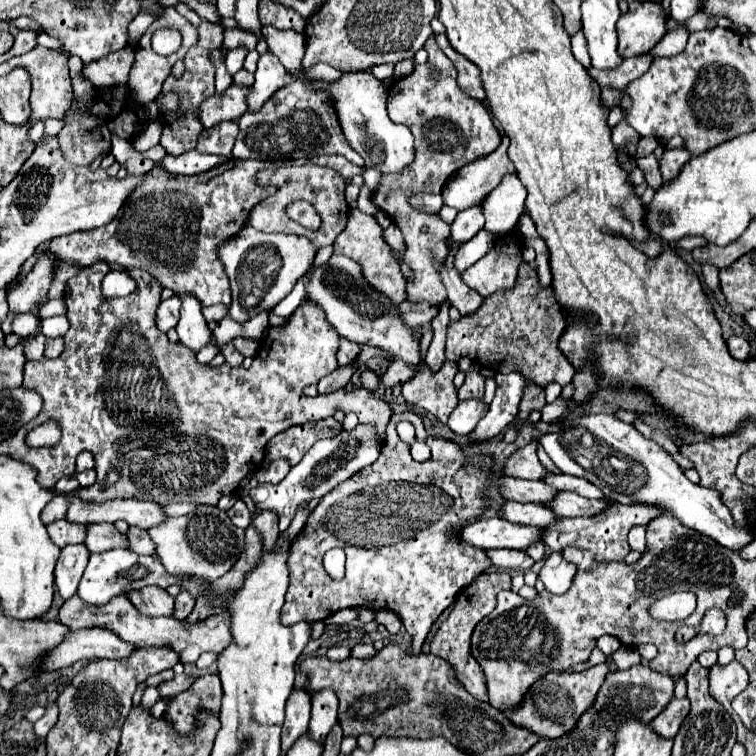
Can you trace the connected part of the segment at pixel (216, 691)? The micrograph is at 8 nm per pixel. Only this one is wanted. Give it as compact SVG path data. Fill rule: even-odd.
M217 674L199 676L193 682L193 688L177 694L171 700L165 716L169 720L173 720L175 730L181 732L181 722L193 724L193 718L197 712L211 710L217 714L219 706L221 706L221 694L223 694L223 690L221 690L221 680Z

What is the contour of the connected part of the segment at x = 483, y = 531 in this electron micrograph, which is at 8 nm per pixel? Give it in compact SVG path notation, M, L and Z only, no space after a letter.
M489 518L489 520L475 520L461 530L461 540L481 548L513 548L523 550L537 542L537 530L533 526L513 526L503 518Z

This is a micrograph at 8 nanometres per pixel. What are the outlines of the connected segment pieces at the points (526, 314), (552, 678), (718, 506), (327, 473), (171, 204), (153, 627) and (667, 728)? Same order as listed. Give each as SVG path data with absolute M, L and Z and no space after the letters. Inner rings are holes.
M523 261L513 288L499 290L485 298L475 316L471 314L469 318L461 318L457 322L453 320L449 324L445 354L447 360L455 364L461 358L471 358L473 362L501 374L519 372L523 378L541 388L549 382L567 386L575 374L575 368L557 348L557 342L567 326L569 316L557 302L553 288L543 288L536 271Z
M607 658L605 664L593 666L583 672L549 672L545 678L535 682L535 686L533 686L533 690L529 690L529 694L525 694L525 702L521 704L521 708L511 710L505 716L513 724L527 728L529 732L533 732L539 738L553 740L563 734L569 734L575 728L575 724L579 722L579 718L583 716L583 712L589 710L589 706L593 706L597 692L611 666L613 666L613 660Z
M587 414L587 416L577 416L577 418L565 418L561 422L559 432L555 434L543 434L539 436L539 444L545 448L549 458L555 462L557 468L561 468L563 474L571 476L581 476L595 484L605 498L615 500L615 502L661 502L665 506L665 512L679 518L681 524L713 538L717 544L741 552L749 542L755 540L755 532L749 528L739 528L733 522L733 516L729 514L729 508L721 502L721 496L715 490L703 488L699 484L693 484L685 478L685 474L679 470L677 462L651 438L645 438L633 424L625 424L617 420L613 414Z
M357 426L351 432L341 432L337 438L317 442L317 446L313 446L313 450L309 450L309 454L305 454L305 458L291 468L291 472L281 484L277 486L259 484L257 488L249 490L249 496L253 498L257 508L277 510L279 528L281 532L285 532L295 516L295 508L301 502L325 496L329 490L333 490L333 486L341 484L345 478L351 478L351 474L357 474L357 470L373 464L379 458L379 452L381 446L377 446L377 438L373 438L373 430L365 430L365 426Z
M231 158L221 166L195 176L175 176L163 166L155 166L145 182L141 182L123 202L113 222L103 228L69 234L69 238L51 240L33 268L7 288L9 312L29 312L37 298L47 296L57 264L61 262L77 264L81 268L95 262L141 268L173 292L189 290L203 306L219 302L229 306L229 278L223 270L223 262L217 258L217 248L247 226L255 204L275 194L277 188L261 188L255 184L255 174L270 166L271 162L267 161Z
M77 594L71 596L59 610L59 622L65 624L67 628L105 628L115 632L123 642L133 644L135 648L171 648L179 654L181 664L195 664L199 654L203 652L217 652L229 644L229 620L225 614L215 614L205 620L199 620L195 624L179 622L173 616L161 616L161 618L151 618L141 614L127 596L115 596L111 598L105 606L89 606L85 604Z
M673 698L673 702L669 702L669 706L651 722L651 726L663 738L675 738L687 712L689 712L689 698L681 698L681 700Z

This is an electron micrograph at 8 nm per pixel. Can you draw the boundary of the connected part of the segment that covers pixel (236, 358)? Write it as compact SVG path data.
M233 343L222 346L221 352L224 355L226 362L231 366L239 366L244 360L244 356L236 350Z

